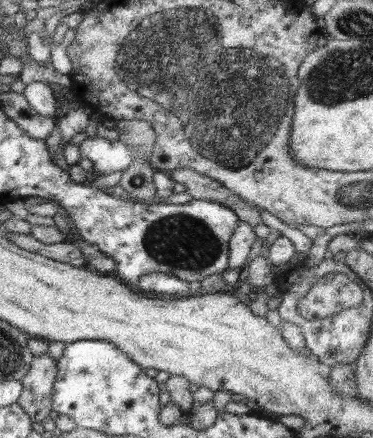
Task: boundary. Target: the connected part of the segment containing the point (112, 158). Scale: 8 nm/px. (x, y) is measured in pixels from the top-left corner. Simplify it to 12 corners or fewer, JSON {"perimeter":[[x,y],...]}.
{"perimeter":[[97,136],[81,145],[94,178],[125,171],[133,151]]}

